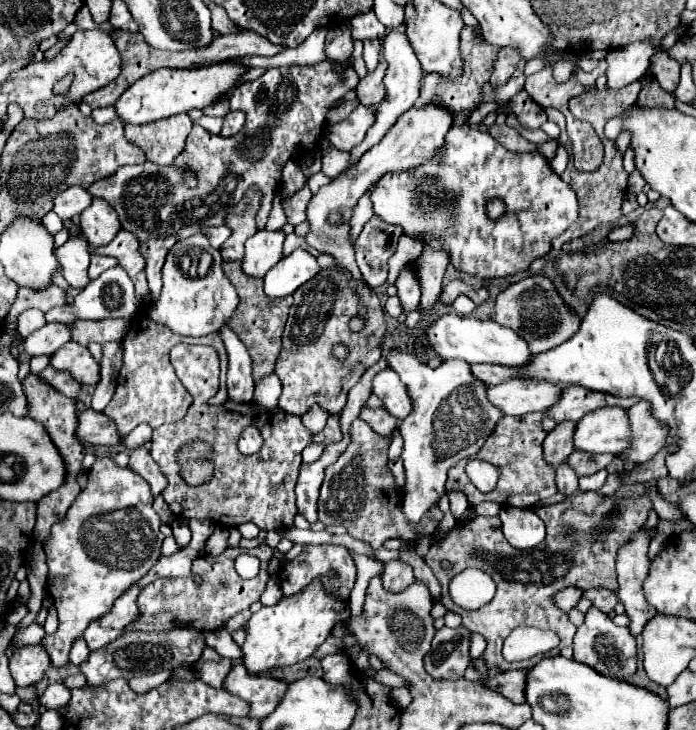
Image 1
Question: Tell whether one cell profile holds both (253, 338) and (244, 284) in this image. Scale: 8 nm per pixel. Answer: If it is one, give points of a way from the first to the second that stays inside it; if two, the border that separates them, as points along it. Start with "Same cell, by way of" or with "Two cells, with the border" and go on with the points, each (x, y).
Same cell, by way of (250, 327)

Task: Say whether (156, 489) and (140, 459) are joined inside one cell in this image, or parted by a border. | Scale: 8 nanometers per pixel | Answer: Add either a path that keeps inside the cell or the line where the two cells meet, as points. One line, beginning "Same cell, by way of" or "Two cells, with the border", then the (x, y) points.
Same cell, by way of (156, 488), (149, 476)

